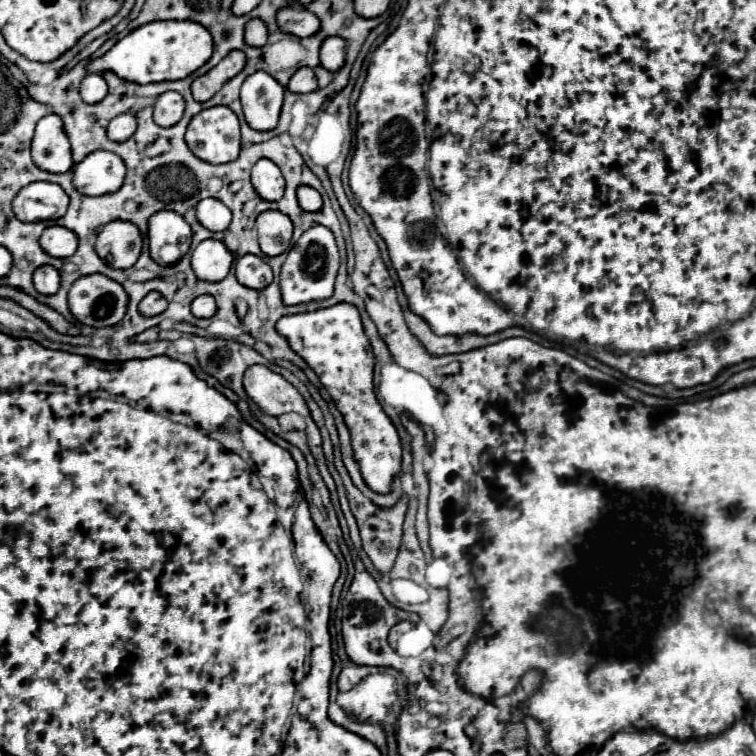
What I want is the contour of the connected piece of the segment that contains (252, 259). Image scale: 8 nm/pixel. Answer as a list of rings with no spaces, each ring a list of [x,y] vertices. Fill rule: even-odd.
[[[245,254],[237,260],[237,266],[235,266],[235,274],[237,274],[237,280],[247,286],[247,288],[253,288],[253,290],[261,290],[265,288],[267,284],[271,284],[273,280],[273,272],[271,268],[255,254]]]

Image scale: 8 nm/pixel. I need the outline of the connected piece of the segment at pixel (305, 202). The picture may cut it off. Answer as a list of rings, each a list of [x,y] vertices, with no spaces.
[[[301,186],[297,190],[297,200],[299,200],[299,206],[303,212],[317,212],[323,206],[319,192],[309,186]]]

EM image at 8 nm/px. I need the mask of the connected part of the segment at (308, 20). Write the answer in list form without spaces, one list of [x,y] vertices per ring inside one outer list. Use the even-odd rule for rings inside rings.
[[[287,6],[281,12],[277,12],[277,24],[283,32],[293,34],[297,38],[309,38],[321,28],[317,16],[299,6]]]

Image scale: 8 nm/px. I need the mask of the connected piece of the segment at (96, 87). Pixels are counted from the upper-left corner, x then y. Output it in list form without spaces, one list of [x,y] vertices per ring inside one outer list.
[[[87,74],[81,82],[81,98],[87,104],[97,104],[107,96],[107,82],[103,74]]]

